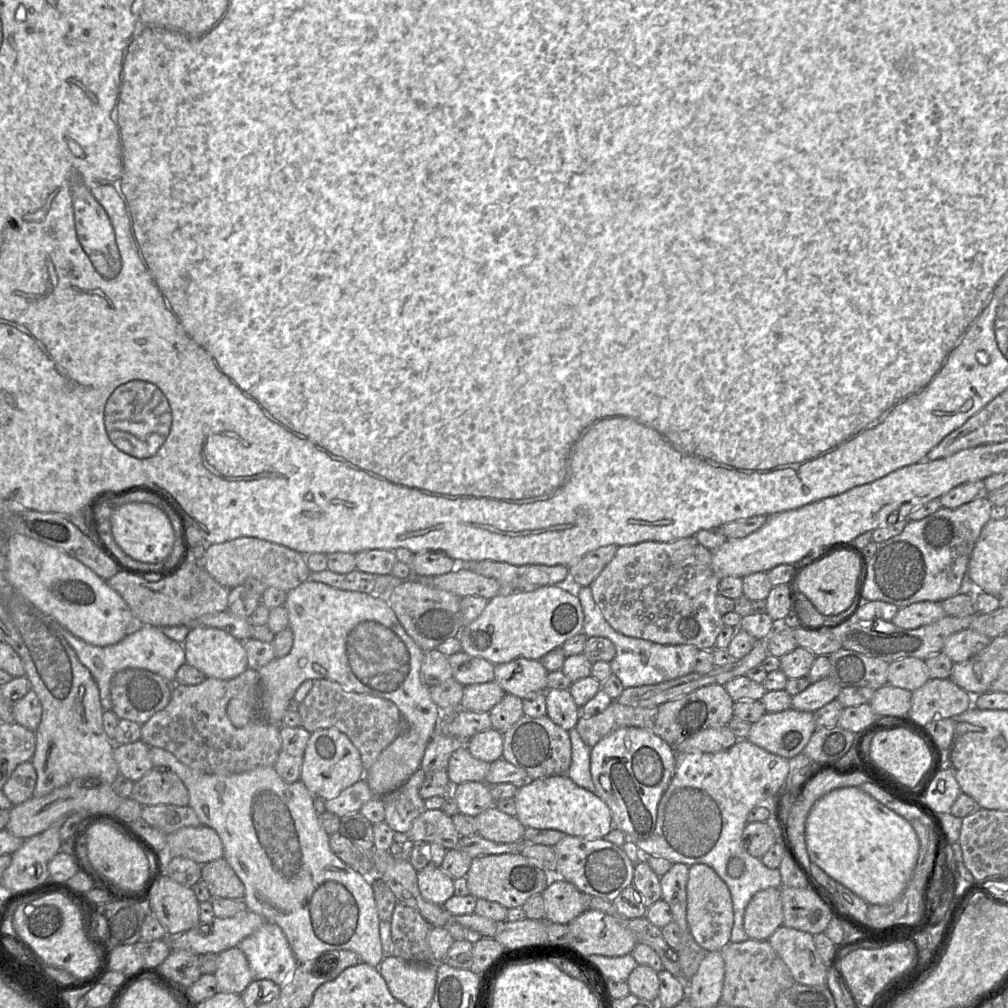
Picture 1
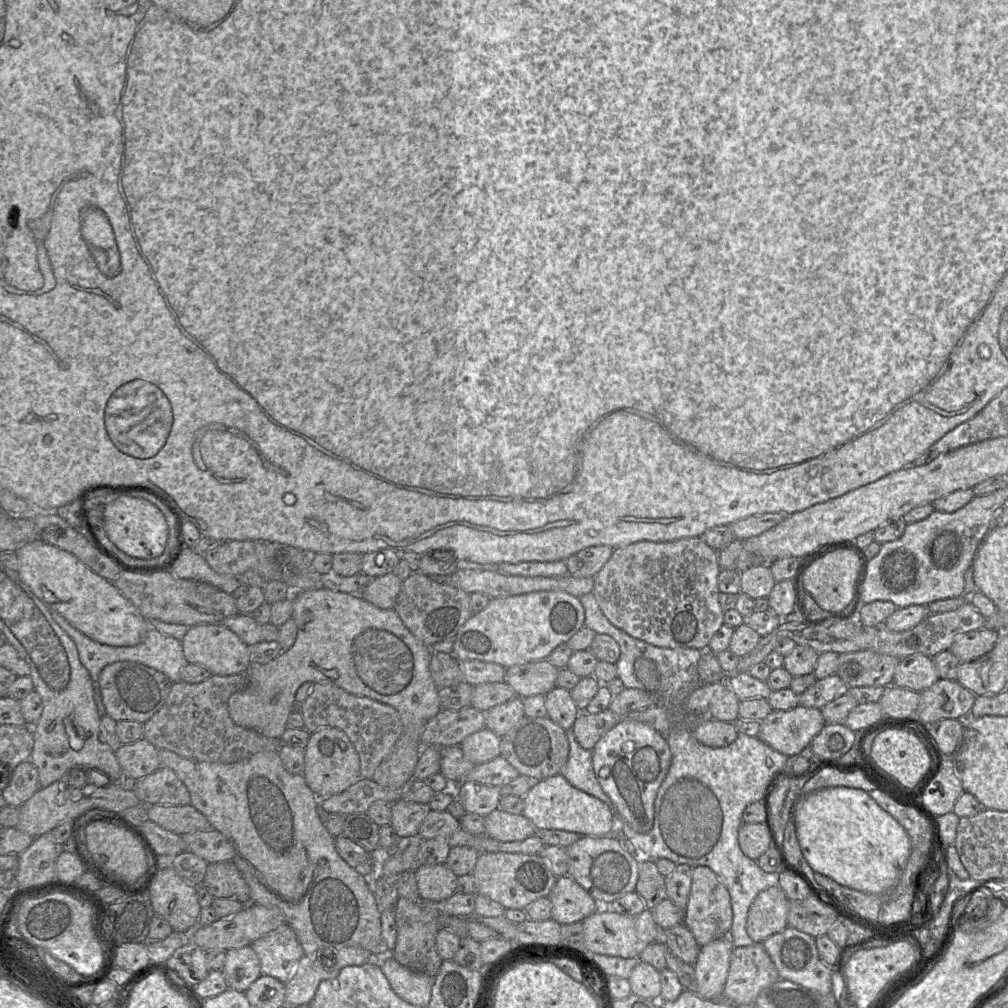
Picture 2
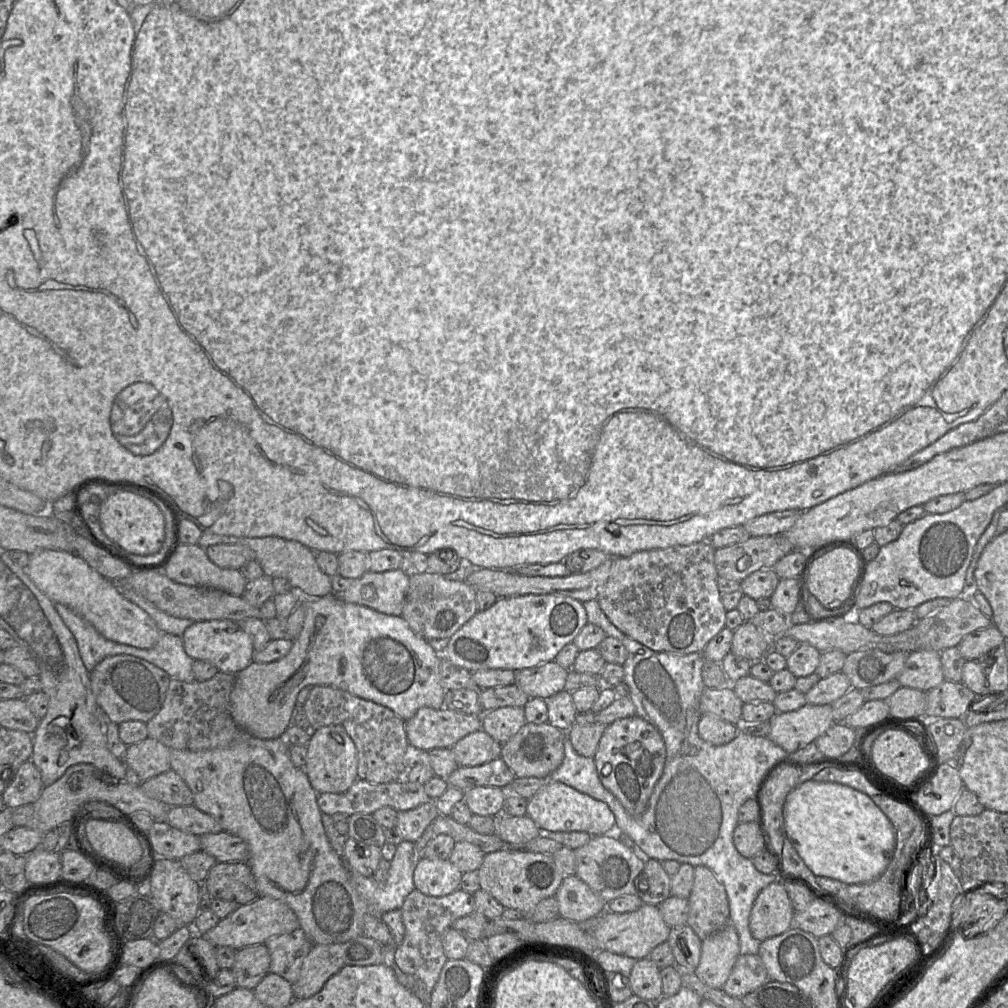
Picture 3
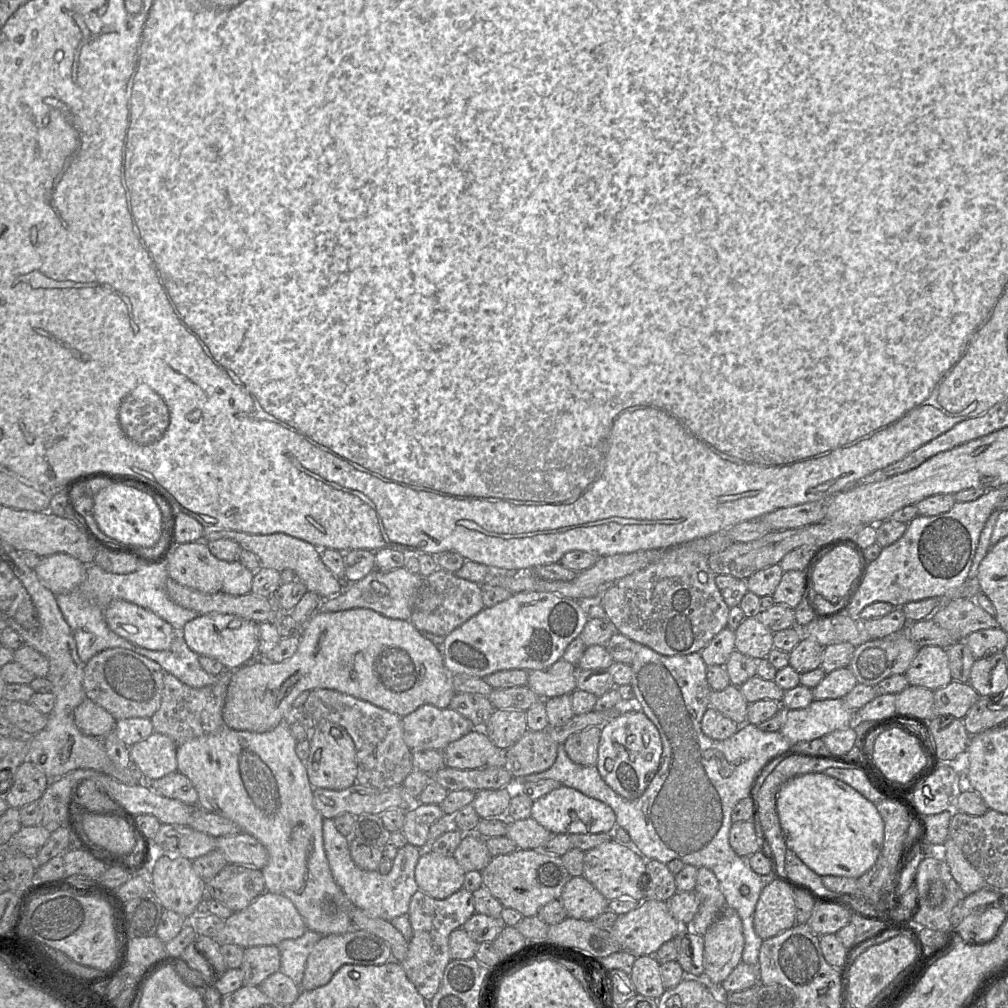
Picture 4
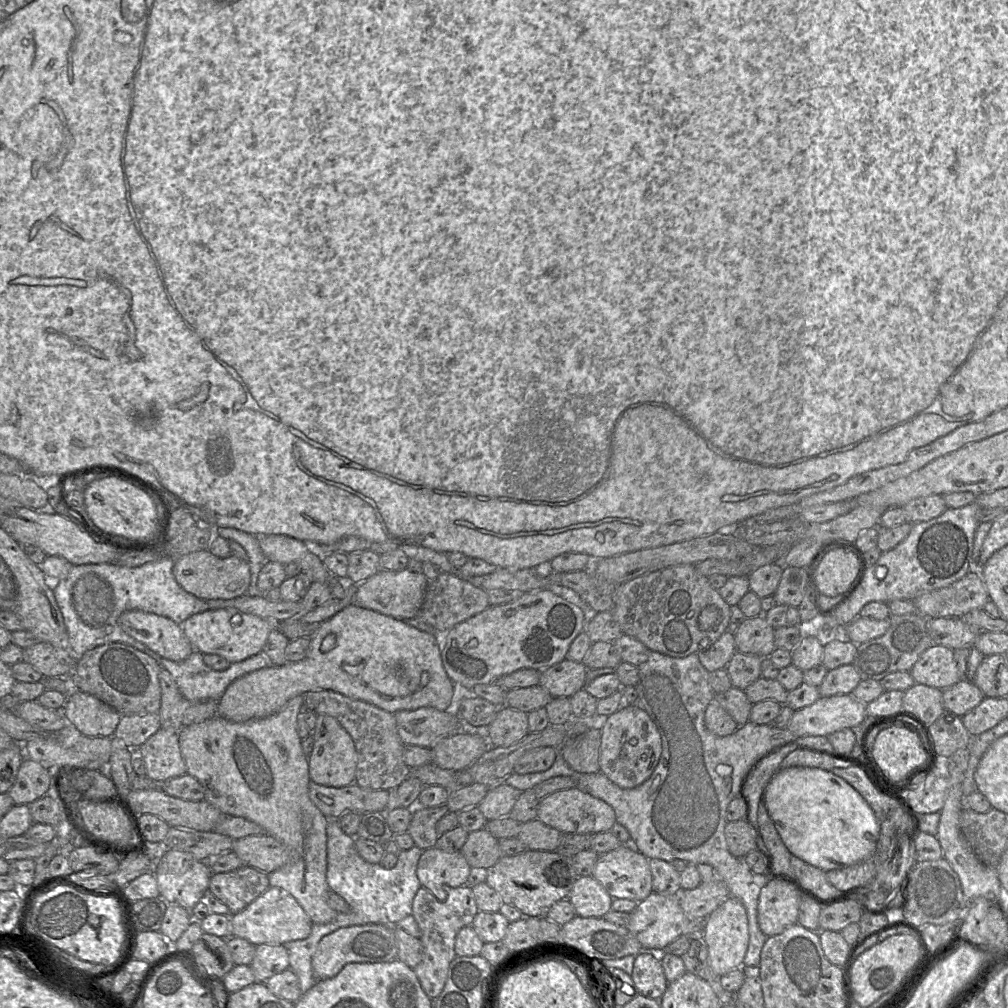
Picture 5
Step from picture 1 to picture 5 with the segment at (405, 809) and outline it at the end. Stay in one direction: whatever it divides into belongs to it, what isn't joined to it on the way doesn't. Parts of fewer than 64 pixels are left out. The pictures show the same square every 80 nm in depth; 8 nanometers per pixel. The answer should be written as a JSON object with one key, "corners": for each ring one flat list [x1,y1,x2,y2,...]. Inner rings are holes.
{"corners":[[416,805,412,809,412,819,406,833,411,836,414,844,423,851,432,848,439,838,436,824,448,812,446,805,430,808]]}

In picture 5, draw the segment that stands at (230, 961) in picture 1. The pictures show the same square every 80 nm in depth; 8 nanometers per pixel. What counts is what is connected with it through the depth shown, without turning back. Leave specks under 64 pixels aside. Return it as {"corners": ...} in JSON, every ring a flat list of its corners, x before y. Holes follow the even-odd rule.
{"corners":[[256,945,250,964,256,982,266,982,270,977,289,968,289,955,284,945]]}

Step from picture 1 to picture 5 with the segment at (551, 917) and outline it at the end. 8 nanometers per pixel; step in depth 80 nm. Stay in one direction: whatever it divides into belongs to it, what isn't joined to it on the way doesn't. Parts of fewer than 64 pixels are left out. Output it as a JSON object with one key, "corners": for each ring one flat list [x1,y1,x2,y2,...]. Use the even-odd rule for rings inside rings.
{"corners":[[578,877,567,897,576,915,584,918,603,917,611,910,613,898,594,877]]}

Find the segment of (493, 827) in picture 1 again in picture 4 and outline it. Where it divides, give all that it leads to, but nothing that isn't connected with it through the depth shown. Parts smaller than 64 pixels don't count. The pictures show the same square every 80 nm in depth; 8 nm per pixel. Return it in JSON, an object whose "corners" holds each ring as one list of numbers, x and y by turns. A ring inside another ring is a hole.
{"corners":[[529,817,524,820,509,821,506,836,516,843,518,849,542,850,552,837,552,833]]}

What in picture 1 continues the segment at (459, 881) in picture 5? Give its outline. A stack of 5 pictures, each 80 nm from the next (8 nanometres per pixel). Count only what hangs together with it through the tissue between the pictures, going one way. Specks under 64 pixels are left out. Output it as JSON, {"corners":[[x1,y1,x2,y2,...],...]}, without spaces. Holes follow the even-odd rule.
{"corners":[[440,868,417,872,417,882,422,898,436,905,443,905,454,896,454,880]]}

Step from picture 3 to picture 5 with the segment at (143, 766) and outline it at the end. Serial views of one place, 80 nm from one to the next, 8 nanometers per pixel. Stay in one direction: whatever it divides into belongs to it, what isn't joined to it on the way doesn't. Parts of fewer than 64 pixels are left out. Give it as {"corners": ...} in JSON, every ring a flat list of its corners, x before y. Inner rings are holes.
{"corners":[[160,728,144,744,132,749,144,760,146,776,155,783,187,774,179,745,179,731]]}

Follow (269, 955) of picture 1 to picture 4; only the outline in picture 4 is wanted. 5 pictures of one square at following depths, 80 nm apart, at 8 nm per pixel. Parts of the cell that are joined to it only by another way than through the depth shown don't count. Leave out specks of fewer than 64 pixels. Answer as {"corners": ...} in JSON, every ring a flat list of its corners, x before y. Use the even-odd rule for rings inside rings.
{"corners":[[307,929,302,936,277,944,280,951,279,971,290,977,298,987,302,983,307,957,321,937,318,932]]}

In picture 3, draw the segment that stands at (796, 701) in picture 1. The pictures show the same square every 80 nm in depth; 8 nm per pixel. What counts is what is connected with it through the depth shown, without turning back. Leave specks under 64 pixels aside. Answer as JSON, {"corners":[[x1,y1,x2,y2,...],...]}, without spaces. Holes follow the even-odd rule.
{"corners":[[837,672,826,678,821,678,807,693,805,698,807,704,831,705,844,696,852,684,843,672]]}

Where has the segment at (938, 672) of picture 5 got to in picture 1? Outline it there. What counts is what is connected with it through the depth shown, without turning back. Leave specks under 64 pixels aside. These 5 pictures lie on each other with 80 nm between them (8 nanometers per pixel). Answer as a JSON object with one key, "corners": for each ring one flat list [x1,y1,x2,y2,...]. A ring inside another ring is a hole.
{"corners":[[906,657,889,663,887,672,889,685,913,692,929,679,929,670,925,660]]}

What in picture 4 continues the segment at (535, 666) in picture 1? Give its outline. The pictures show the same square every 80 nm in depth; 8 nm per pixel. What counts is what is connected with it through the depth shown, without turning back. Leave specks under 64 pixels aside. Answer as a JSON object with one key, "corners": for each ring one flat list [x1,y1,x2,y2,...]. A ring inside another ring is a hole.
{"corners":[[563,659,542,670,528,671,527,686,540,698,571,694,577,689,578,667]]}

